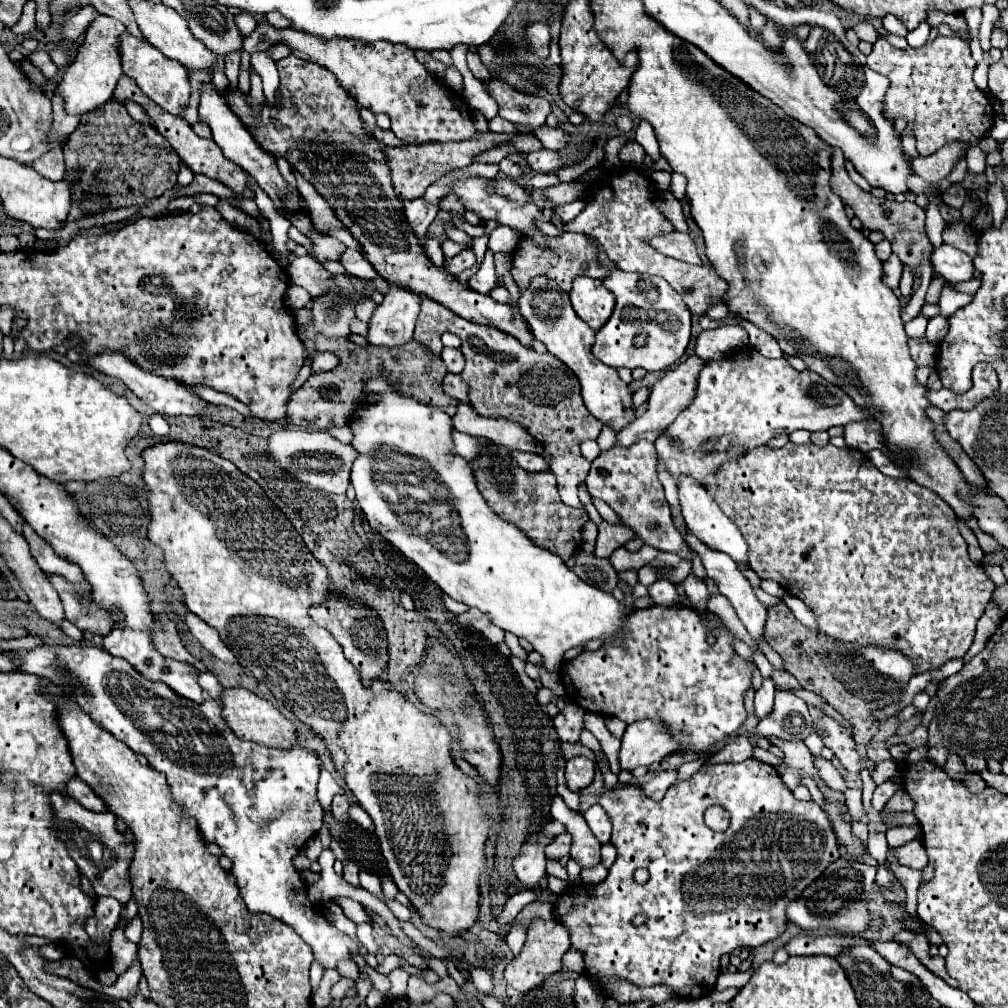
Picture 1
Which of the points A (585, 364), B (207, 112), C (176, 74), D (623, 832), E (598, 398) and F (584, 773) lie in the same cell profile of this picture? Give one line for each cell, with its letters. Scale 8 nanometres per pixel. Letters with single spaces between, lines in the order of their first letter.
A E
B
C
D
F

